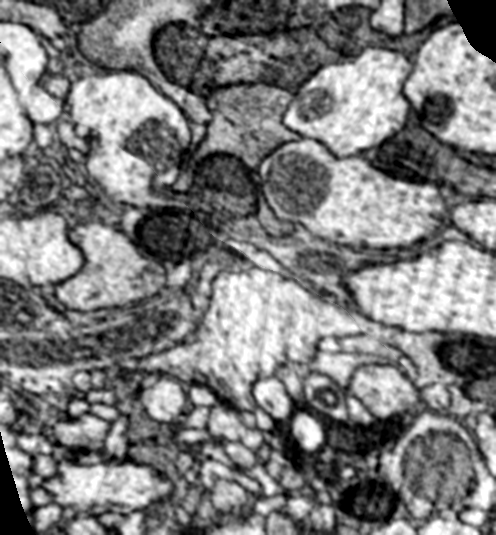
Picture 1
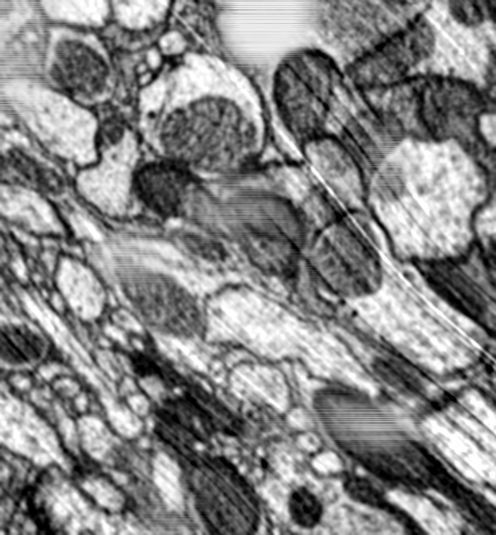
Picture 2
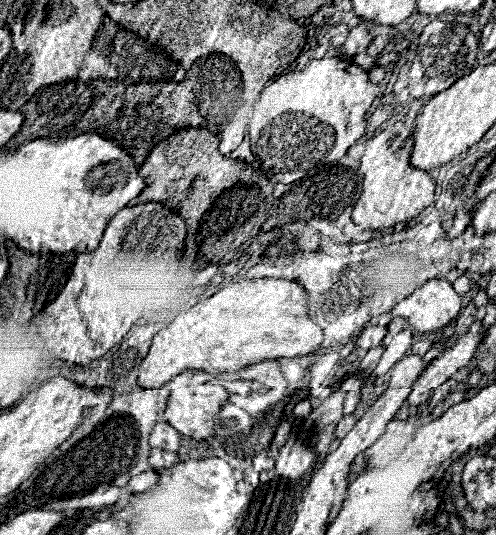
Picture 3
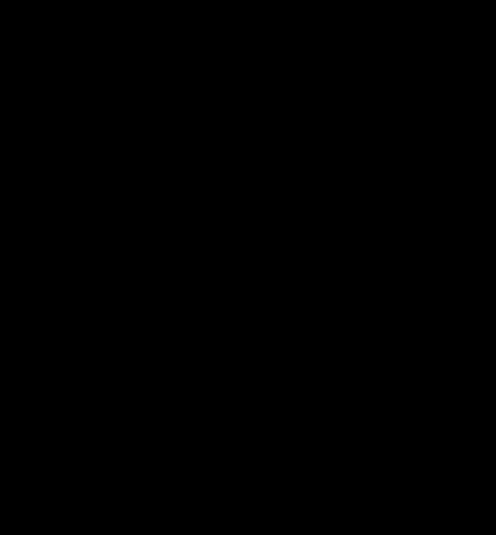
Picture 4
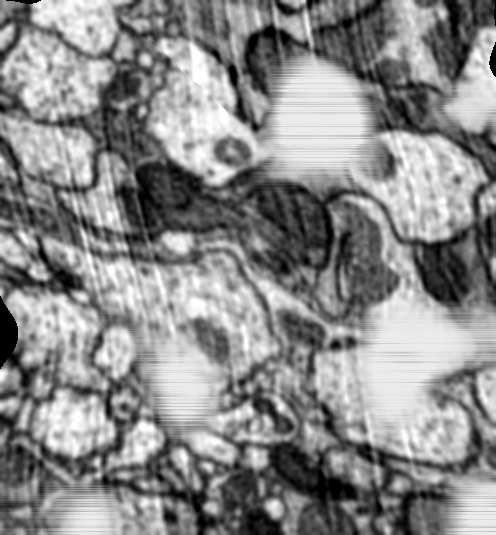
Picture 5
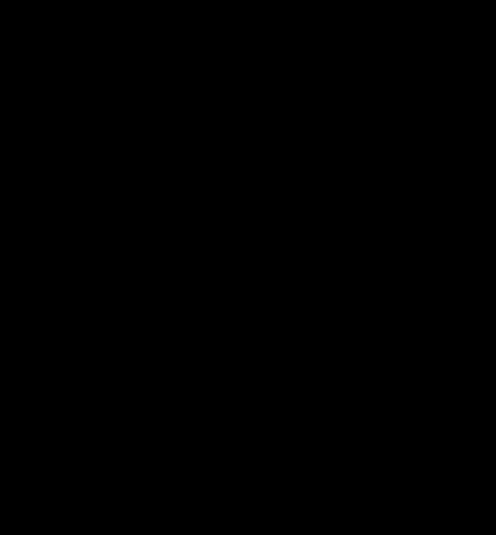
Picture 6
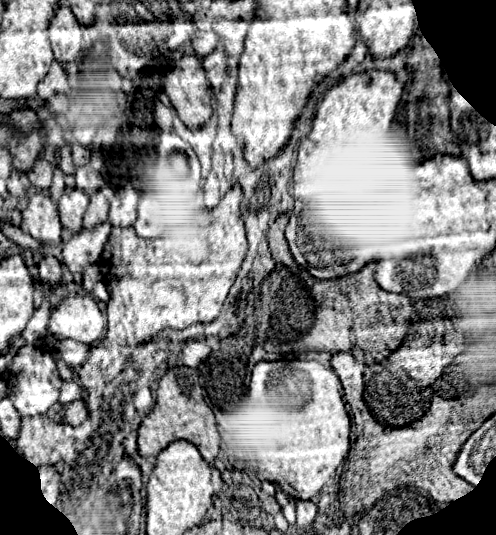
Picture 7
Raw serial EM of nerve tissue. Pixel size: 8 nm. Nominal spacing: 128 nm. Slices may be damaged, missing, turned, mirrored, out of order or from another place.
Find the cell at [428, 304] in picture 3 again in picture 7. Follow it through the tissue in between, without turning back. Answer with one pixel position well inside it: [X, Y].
[81, 316]

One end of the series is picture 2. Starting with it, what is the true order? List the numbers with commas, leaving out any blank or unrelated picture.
2, 3, 1, 7, 5

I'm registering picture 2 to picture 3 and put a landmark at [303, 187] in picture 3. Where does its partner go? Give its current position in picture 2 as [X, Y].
[185, 183]

